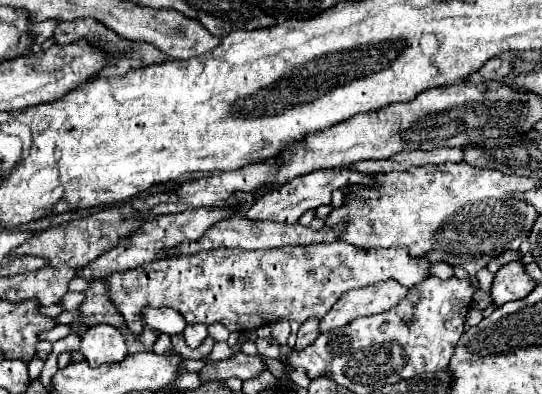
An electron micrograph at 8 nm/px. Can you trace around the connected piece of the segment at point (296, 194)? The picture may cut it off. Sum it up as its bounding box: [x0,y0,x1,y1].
[246,167,374,223]

